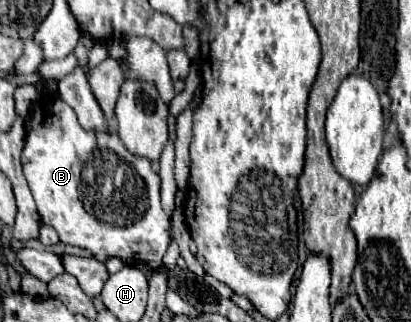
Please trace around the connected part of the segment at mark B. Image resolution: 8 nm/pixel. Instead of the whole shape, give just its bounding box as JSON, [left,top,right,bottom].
[21,100,169,268]

